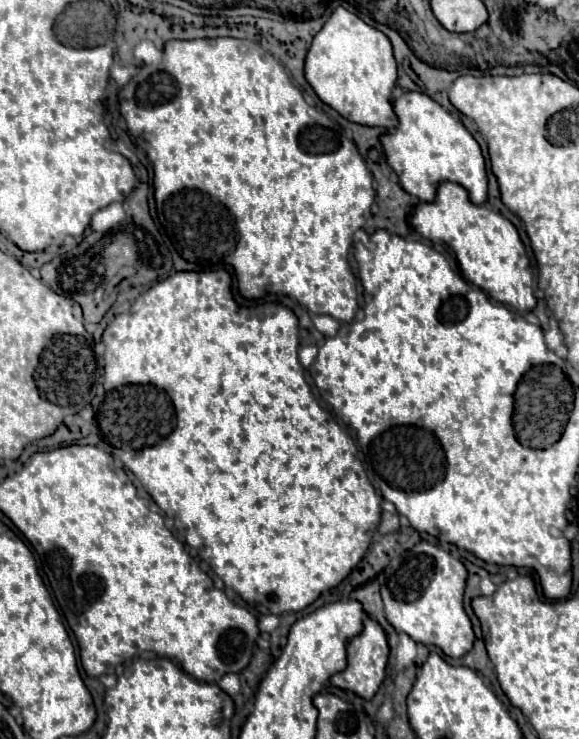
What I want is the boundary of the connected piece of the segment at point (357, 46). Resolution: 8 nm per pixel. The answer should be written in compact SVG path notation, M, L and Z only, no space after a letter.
M336 7L330 19L312 39L312 45L306 53L304 77L320 101L330 105L344 119L358 125L376 125L384 129L398 125L390 105L392 89L398 77L392 45L384 33L366 25L360 17L344 7Z

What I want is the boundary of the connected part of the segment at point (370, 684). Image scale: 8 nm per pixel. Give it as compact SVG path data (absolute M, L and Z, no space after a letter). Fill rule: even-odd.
M370 617L364 619L364 631L358 637L352 637L348 641L348 667L342 673L336 673L330 677L330 683L334 687L346 689L346 691L354 691L358 697L362 699L372 699L374 693L378 691L380 683L384 681L384 673L386 673L386 663L388 663L388 641L386 635L382 631L382 627L372 621Z

